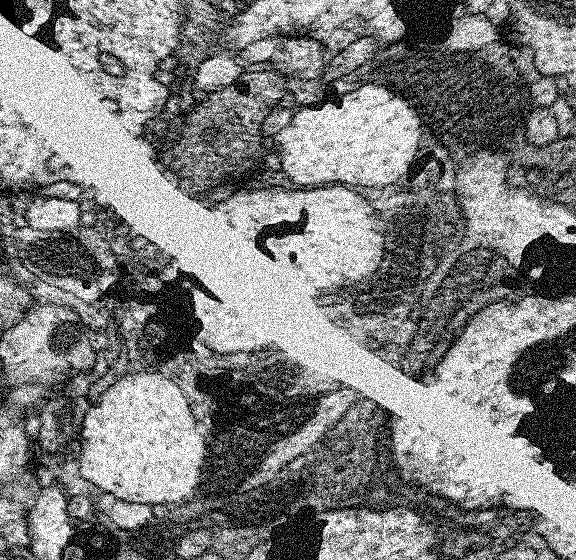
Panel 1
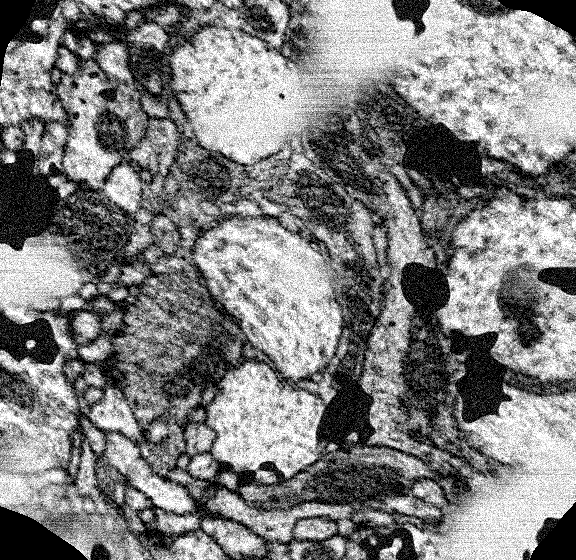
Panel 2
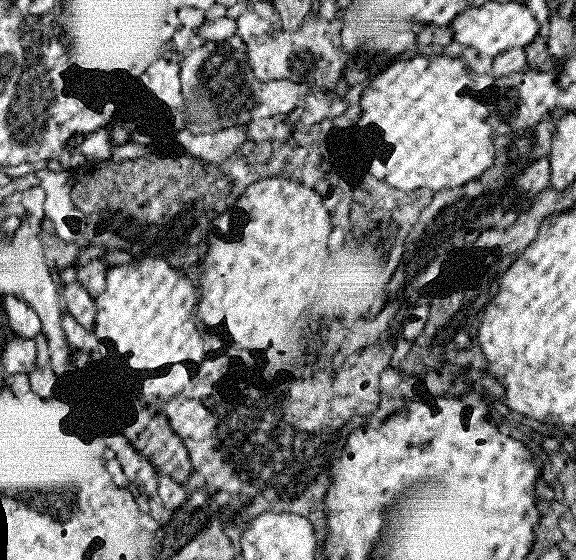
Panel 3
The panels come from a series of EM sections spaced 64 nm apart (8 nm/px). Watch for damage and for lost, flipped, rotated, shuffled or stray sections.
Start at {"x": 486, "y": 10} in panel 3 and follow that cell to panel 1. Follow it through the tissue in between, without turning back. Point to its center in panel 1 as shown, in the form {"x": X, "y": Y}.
{"x": 53, "y": 540}

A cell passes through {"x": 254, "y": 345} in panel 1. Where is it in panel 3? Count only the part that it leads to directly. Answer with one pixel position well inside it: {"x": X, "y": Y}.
{"x": 266, "y": 262}

